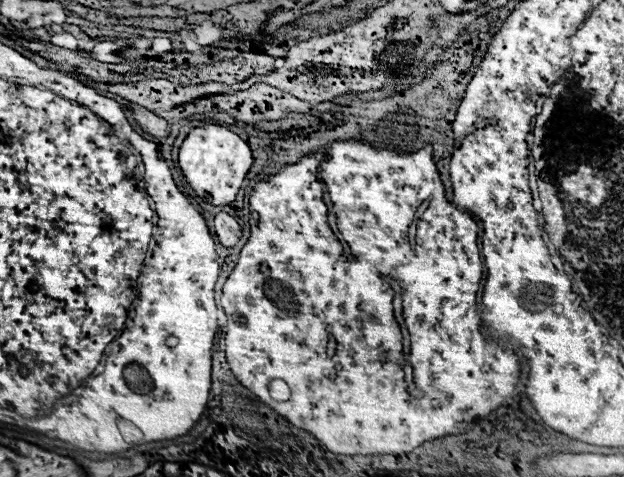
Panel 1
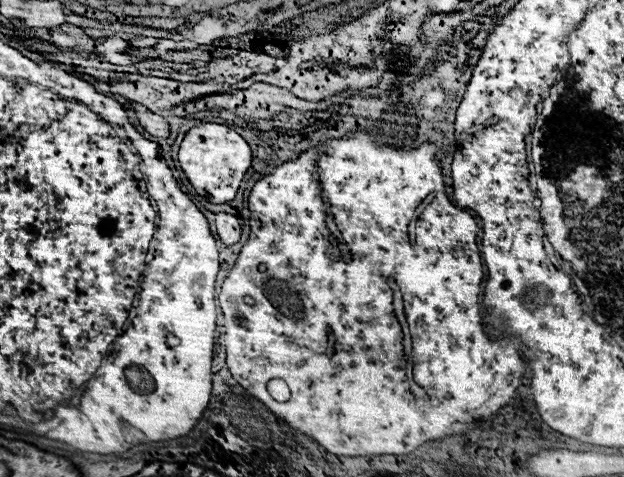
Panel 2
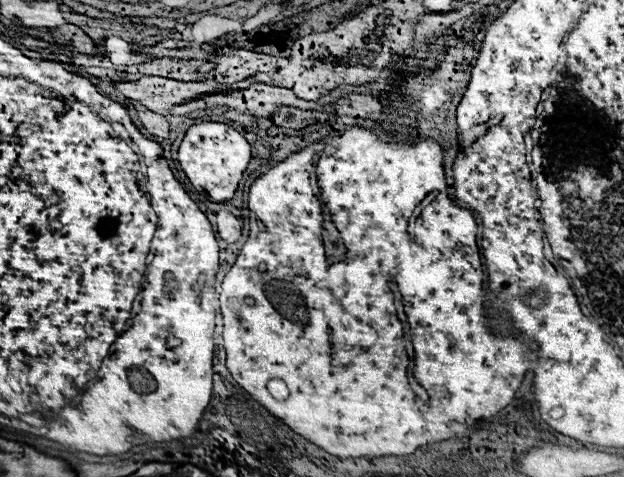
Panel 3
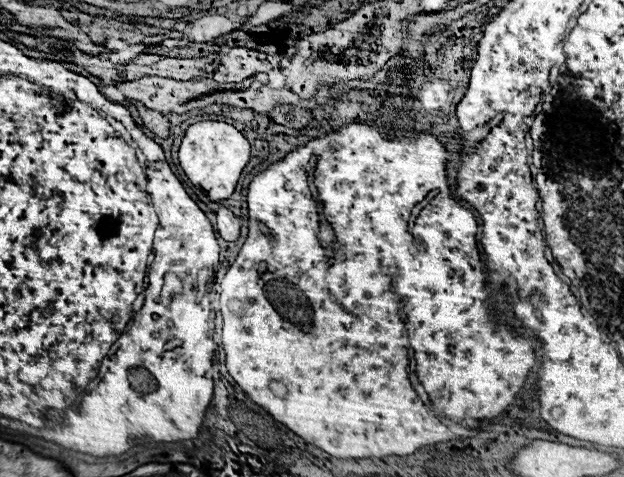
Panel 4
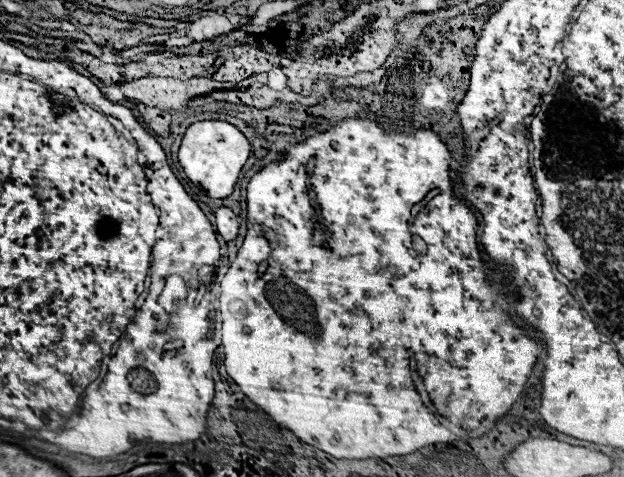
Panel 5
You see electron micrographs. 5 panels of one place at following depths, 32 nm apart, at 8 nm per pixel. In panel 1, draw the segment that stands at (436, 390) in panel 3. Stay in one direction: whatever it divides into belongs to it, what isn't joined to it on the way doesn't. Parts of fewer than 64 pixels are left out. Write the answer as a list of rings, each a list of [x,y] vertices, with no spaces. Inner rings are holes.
[[[366,138],[336,140],[326,150],[312,152],[306,158],[302,158],[300,162],[296,162],[296,164],[286,164],[274,176],[270,176],[268,180],[258,182],[254,186],[252,194],[250,194],[250,210],[252,210],[250,238],[244,244],[244,248],[240,252],[240,258],[238,258],[238,264],[230,272],[230,276],[228,276],[224,288],[222,288],[222,294],[215,300],[218,306],[218,330],[212,347],[212,358],[214,358],[216,340],[222,346],[222,350],[224,350],[224,340],[226,340],[226,358],[228,358],[228,364],[230,364],[232,374],[236,376],[236,380],[244,388],[248,388],[252,394],[256,394],[264,404],[268,404],[274,412],[284,416],[292,426],[296,426],[300,430],[306,430],[314,438],[318,438],[326,446],[326,450],[330,450],[334,454],[346,454],[346,456],[356,456],[356,454],[360,454],[360,456],[368,456],[368,454],[408,454],[426,440],[434,440],[434,438],[454,434],[456,424],[460,424],[460,422],[476,422],[478,418],[484,418],[490,412],[494,412],[498,406],[502,406],[510,398],[514,386],[518,384],[520,372],[522,372],[520,358],[518,358],[512,344],[510,346],[506,346],[506,344],[504,346],[490,344],[490,342],[486,342],[486,338],[480,332],[482,320],[480,320],[480,316],[476,312],[476,294],[480,290],[478,282],[482,280],[480,250],[478,250],[478,244],[476,244],[478,226],[476,226],[476,222],[472,220],[472,216],[468,212],[462,212],[462,210],[454,208],[446,200],[444,186],[442,186],[442,180],[440,180],[440,172],[438,172],[438,166],[436,166],[432,154],[434,154],[434,148],[430,144],[426,144],[424,148],[416,150],[416,152],[396,154],[392,150],[374,148]],[[428,198],[430,198],[430,206],[426,208],[428,214],[424,212],[420,216],[420,222],[416,224],[416,246],[412,248],[410,242],[408,242],[408,226],[414,220],[418,206]],[[326,202],[332,204],[332,212],[336,214],[338,230],[340,230],[342,240],[346,242],[346,246],[350,250],[344,250],[340,240],[330,230]],[[396,294],[400,294],[400,300],[402,300],[404,324],[400,324],[396,314],[394,314],[394,298],[396,298]],[[274,378],[282,378],[290,386],[290,390],[292,390],[290,400],[276,402],[276,400],[270,398],[268,382],[274,380]],[[411,386],[422,390],[421,396],[417,398],[418,400],[414,400],[416,398],[412,394],[413,391],[409,391]]]

